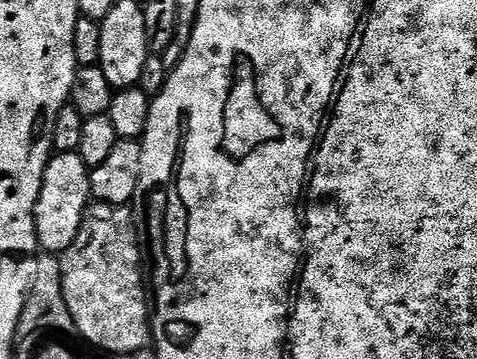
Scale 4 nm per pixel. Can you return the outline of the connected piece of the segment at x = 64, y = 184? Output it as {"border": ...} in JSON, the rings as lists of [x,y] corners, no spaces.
{"border":[[[54,153],[49,159],[43,184],[39,192],[37,206],[33,210],[33,219],[37,229],[37,245],[44,253],[65,253],[67,248],[73,246],[75,236],[81,233],[81,223],[86,221],[85,209],[91,203],[89,189],[89,176],[91,170],[83,164],[81,155]]]}

